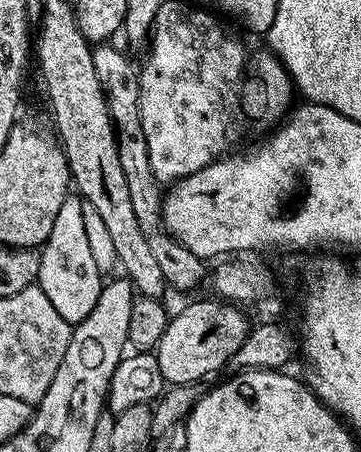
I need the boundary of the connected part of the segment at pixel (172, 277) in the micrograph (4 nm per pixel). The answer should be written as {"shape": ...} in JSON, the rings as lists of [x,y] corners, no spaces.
{"shape":[[[99,43],[92,48],[91,53],[94,70],[97,71],[97,79],[100,80],[100,85],[103,88],[108,113],[111,116],[111,125],[115,131],[117,154],[121,161],[121,171],[125,171],[125,183],[129,183],[129,203],[133,203],[133,212],[137,214],[137,227],[141,227],[141,231],[145,235],[149,247],[153,247],[153,255],[161,267],[161,275],[164,282],[168,286],[176,285],[181,292],[187,293],[190,289],[197,288],[202,281],[204,284],[204,281],[208,278],[209,271],[203,267],[205,265],[204,258],[193,255],[193,251],[189,251],[175,237],[168,235],[161,228],[161,185],[160,182],[155,180],[155,176],[153,175],[153,167],[149,163],[149,151],[145,143],[145,133],[141,127],[139,74],[136,66],[131,66],[127,62],[126,57],[119,50],[114,49],[113,46],[114,44],[111,43]]]}

